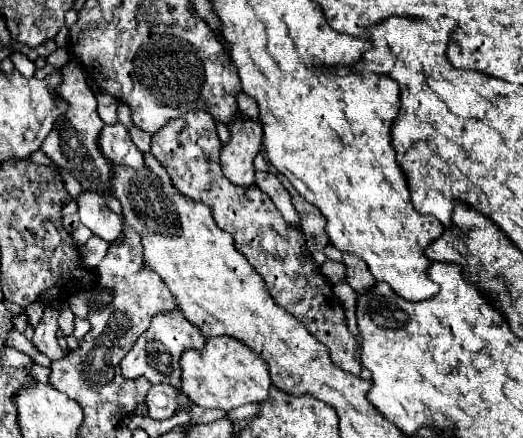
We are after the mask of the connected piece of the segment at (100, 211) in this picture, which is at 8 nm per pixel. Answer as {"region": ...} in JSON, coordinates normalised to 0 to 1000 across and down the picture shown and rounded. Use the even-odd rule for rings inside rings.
{"region":[[[157,436],[145,450],[153,509],[164,514],[180,537],[195,541],[199,550],[218,550],[233,527],[233,500],[214,486],[195,445],[176,436]]]}

